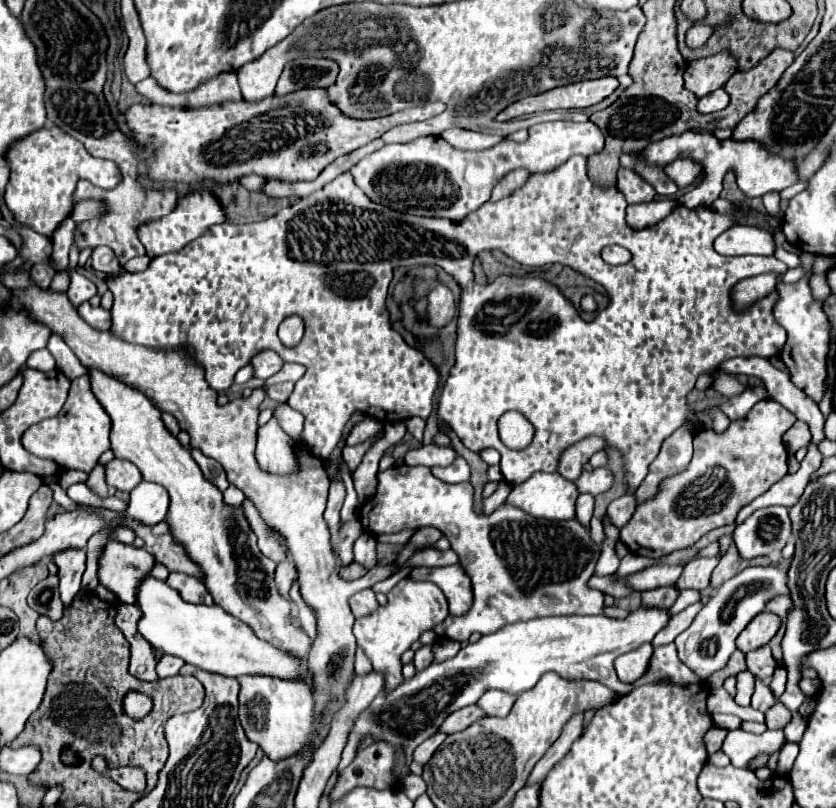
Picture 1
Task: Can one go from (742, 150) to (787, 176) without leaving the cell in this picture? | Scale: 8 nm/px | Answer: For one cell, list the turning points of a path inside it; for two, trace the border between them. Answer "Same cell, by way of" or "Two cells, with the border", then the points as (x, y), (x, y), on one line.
Same cell, by way of (770, 165), (782, 169)

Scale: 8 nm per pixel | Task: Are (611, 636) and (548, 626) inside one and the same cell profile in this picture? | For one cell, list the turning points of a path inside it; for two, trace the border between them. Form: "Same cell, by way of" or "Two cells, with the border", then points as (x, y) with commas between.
Same cell, by way of (599, 635), (575, 634)

